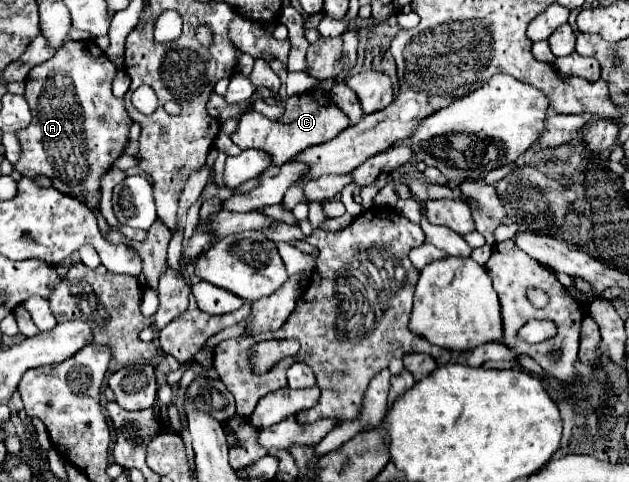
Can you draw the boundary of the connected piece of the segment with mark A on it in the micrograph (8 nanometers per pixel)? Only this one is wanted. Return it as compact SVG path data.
M92 40L70 42L70 48L60 48L58 56L30 70L24 96L32 106L32 122L28 128L16 132L22 146L18 172L22 172L24 176L36 176L36 174L48 176L52 178L56 190L84 200L88 208L98 208L100 176L120 156L126 144L128 128L132 124L132 120L126 114L124 100L112 94L112 80L116 72L118 66L112 60L108 60L108 56Z

